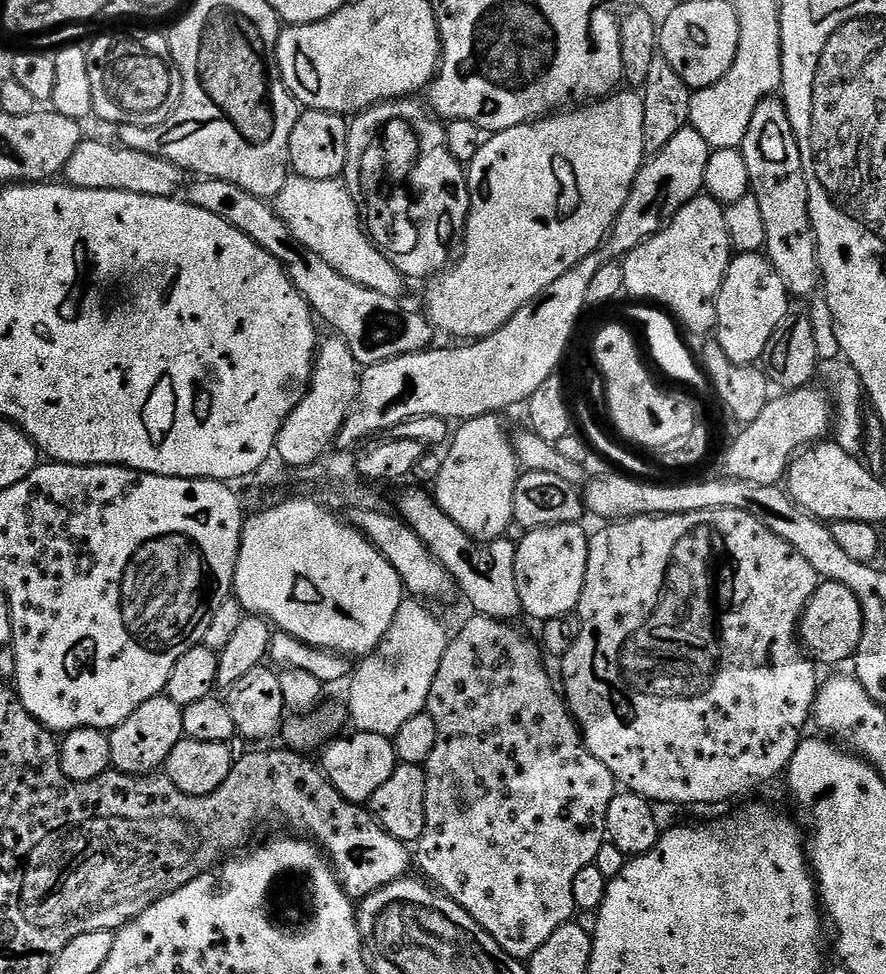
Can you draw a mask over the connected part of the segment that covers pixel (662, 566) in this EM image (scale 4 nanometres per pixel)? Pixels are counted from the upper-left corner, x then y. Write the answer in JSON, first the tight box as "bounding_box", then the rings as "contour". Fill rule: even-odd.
{"bounding_box":[560,510,818,805],"contour":[[[698,510],[694,514],[635,516],[600,527],[604,528],[596,533],[593,531],[588,542],[586,578],[578,605],[578,638],[562,657],[561,664],[564,665],[560,668],[560,676],[564,679],[562,695],[584,738],[584,745],[594,758],[598,758],[598,762],[602,762],[602,766],[606,766],[606,770],[610,770],[621,789],[657,805],[720,804],[723,800],[732,800],[743,792],[752,792],[770,783],[779,772],[781,775],[787,769],[794,758],[816,704],[817,665],[806,655],[798,639],[804,607],[818,587],[814,566],[810,566],[810,562],[806,562],[806,558],[802,558],[790,542],[782,542],[778,534],[742,510]]]}

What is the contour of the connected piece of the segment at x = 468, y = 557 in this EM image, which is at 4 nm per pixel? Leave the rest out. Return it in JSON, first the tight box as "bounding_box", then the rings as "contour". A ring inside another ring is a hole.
{"bounding_box":[398,486,522,622],"contour":[[[411,486],[400,496],[400,509],[398,515],[422,538],[422,542],[446,566],[450,578],[454,578],[461,597],[472,603],[473,613],[489,616],[495,620],[516,622],[521,619],[522,609],[518,598],[518,578],[514,578],[516,565],[516,544],[508,538],[481,542],[470,538],[454,518],[445,514],[435,499],[428,496],[423,487]],[[519,618],[519,619],[518,619]]]}

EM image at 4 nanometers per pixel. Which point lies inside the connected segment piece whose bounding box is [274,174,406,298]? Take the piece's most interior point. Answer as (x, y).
(324, 215)

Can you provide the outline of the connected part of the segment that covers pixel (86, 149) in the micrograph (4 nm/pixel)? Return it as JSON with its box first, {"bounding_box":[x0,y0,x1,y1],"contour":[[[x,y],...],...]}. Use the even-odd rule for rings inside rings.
{"bounding_box":[63,139,186,197],"contour":[[[81,139],[78,150],[74,150],[74,154],[70,154],[70,162],[66,162],[63,179],[82,190],[118,190],[143,196],[175,197],[179,193],[176,191],[185,187],[186,173],[183,168],[162,158],[154,158],[154,154],[142,154],[142,150],[130,150],[113,144],[107,144],[104,140]]]}

